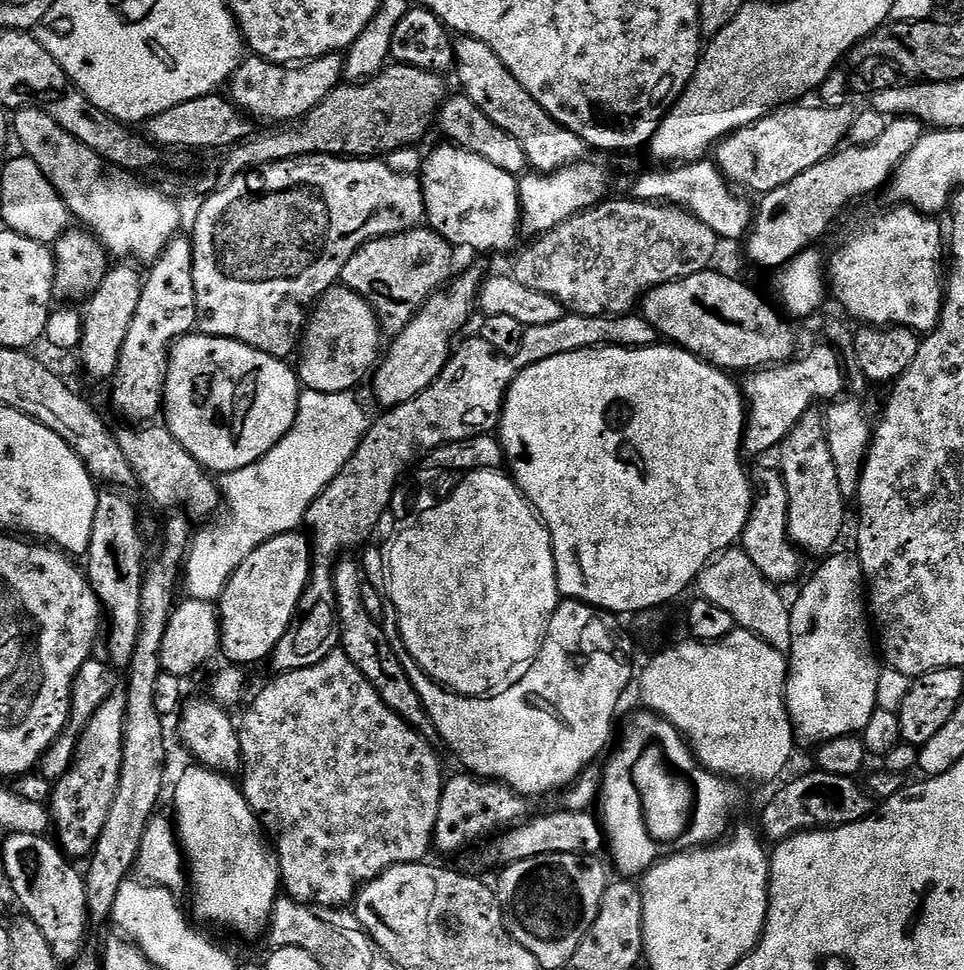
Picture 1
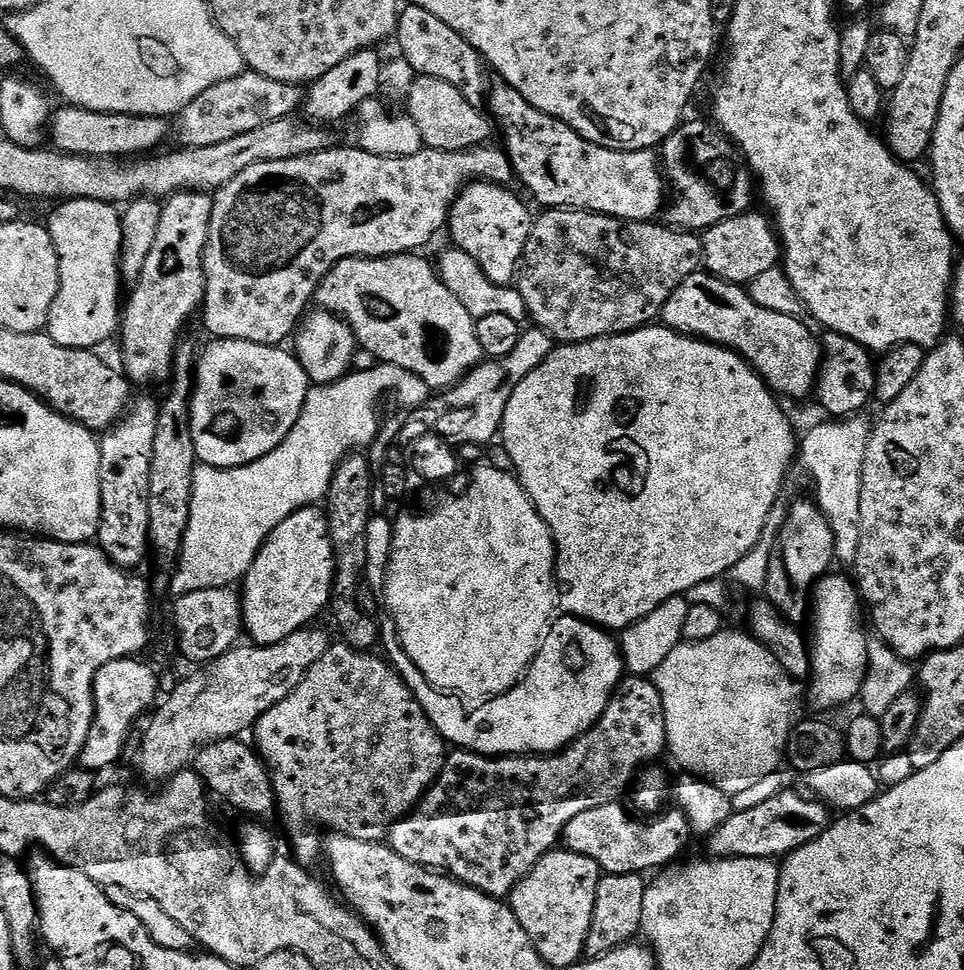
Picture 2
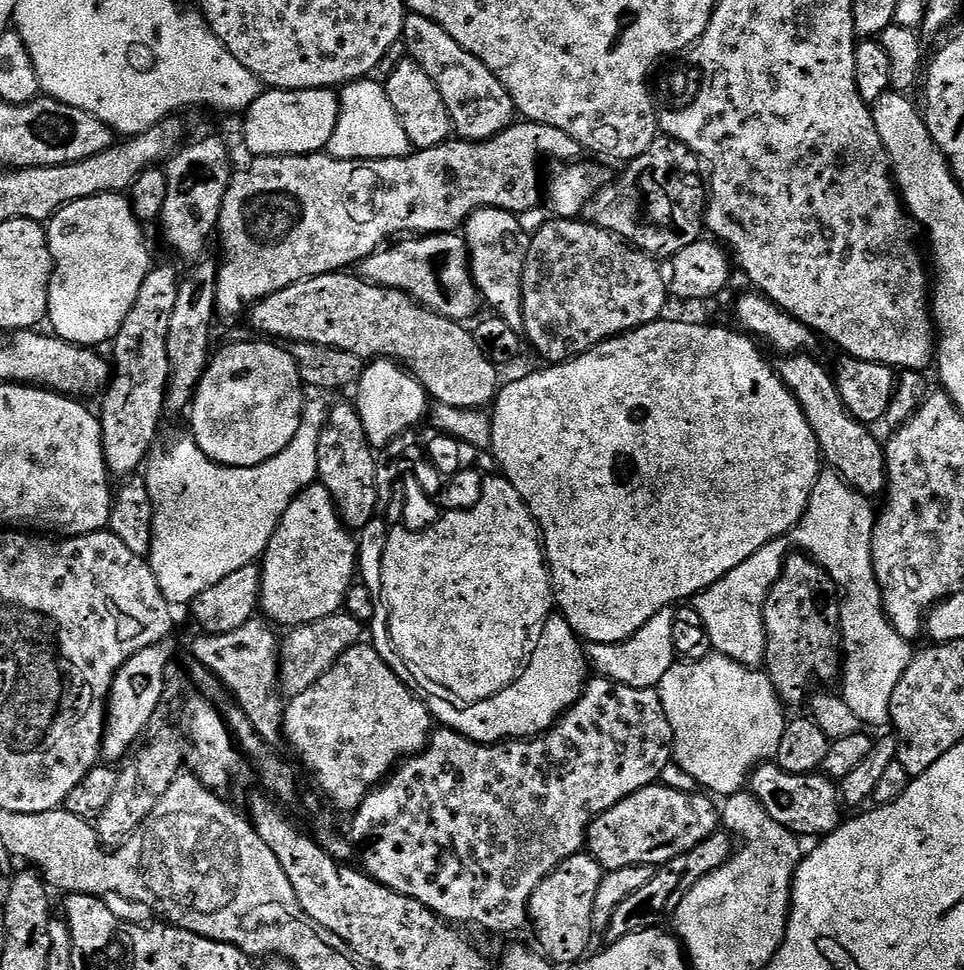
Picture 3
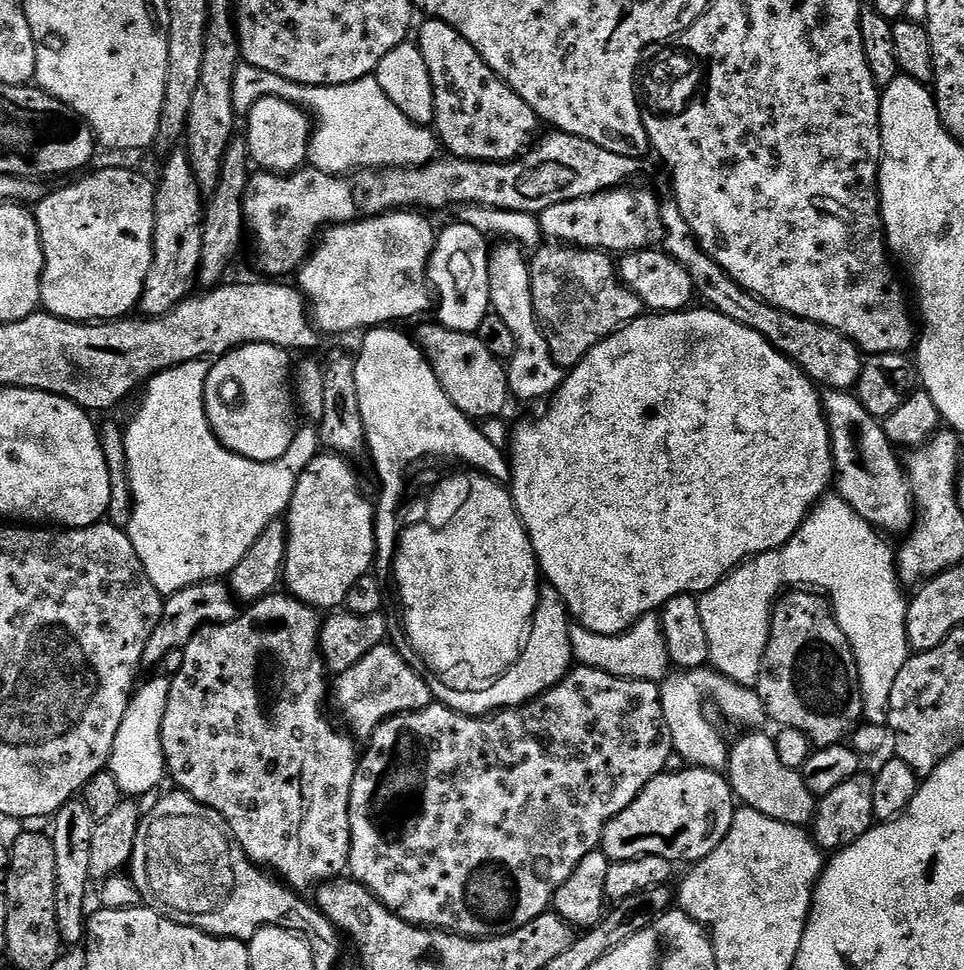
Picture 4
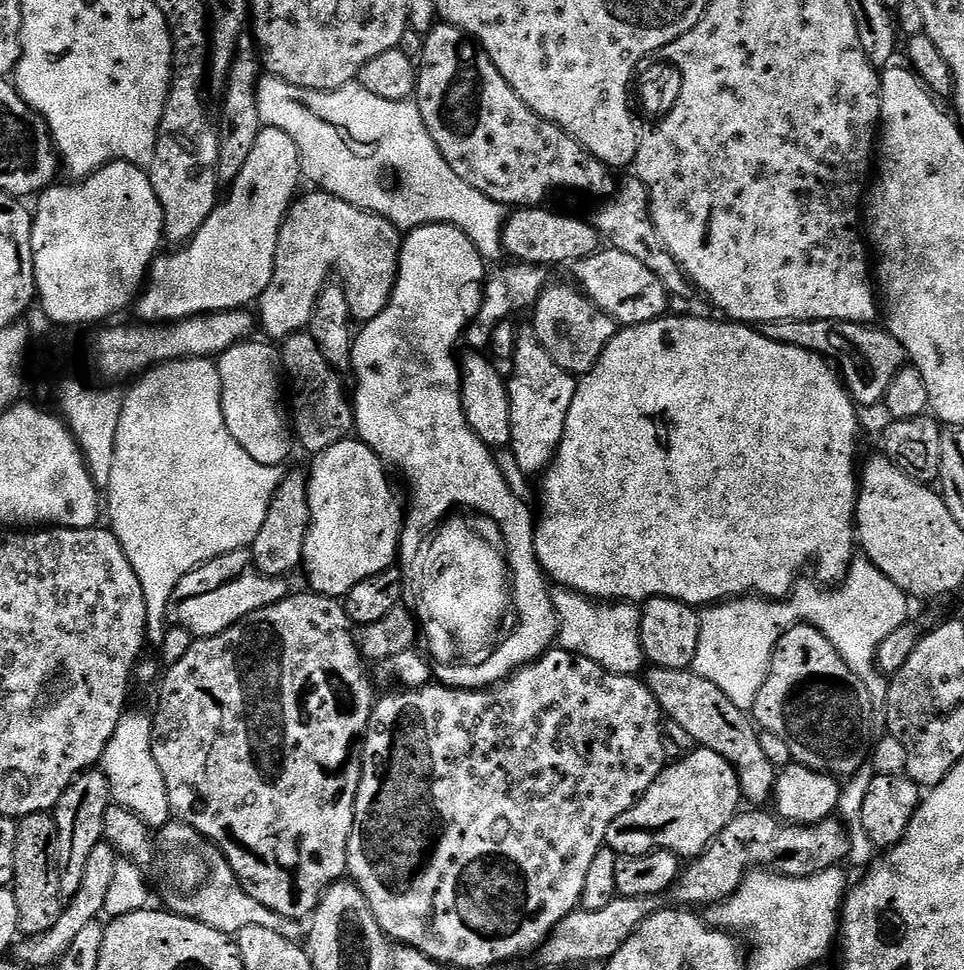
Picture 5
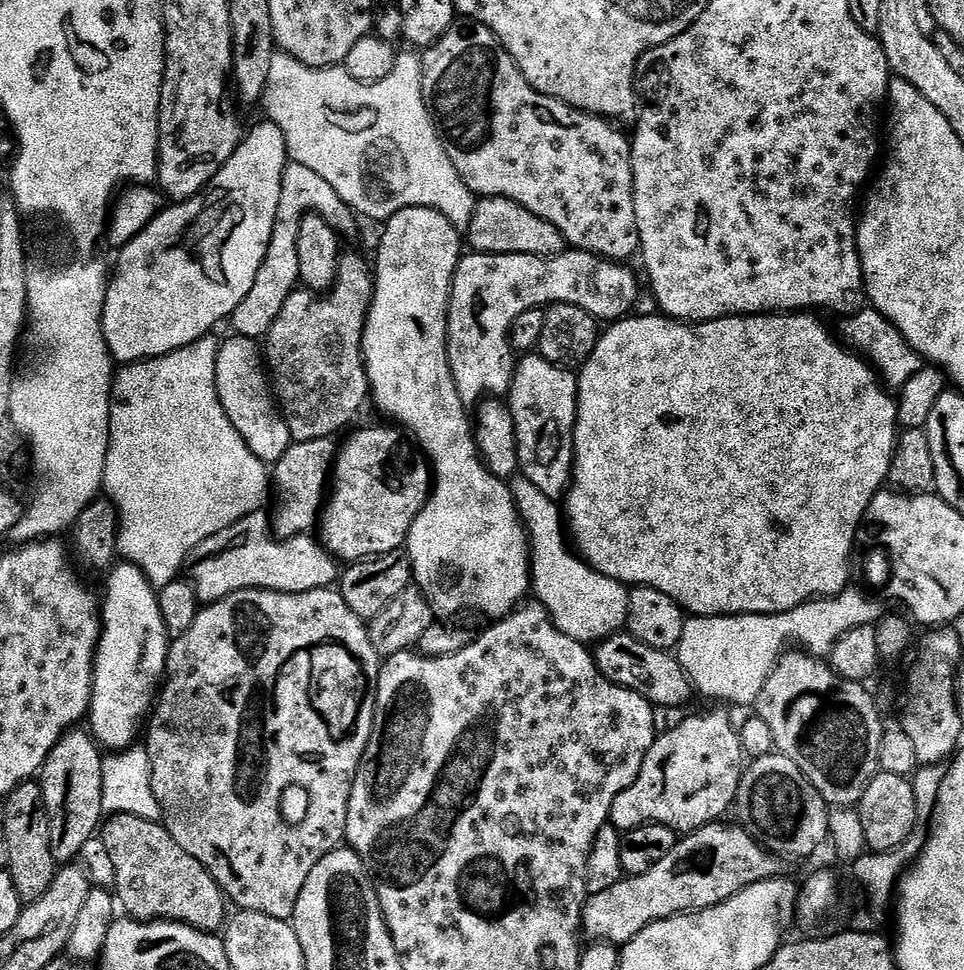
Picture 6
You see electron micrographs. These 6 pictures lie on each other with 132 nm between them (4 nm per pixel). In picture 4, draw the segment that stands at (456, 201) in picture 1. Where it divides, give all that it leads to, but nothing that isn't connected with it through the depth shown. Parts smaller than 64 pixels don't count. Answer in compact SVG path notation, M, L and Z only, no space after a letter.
M500 242L491 249L488 258L488 281L490 282L491 311L514 334L514 354L508 369L508 391L520 400L540 400L551 397L566 375L565 369L554 362L550 346L540 333L534 314L534 298L530 290L530 260L525 249L518 243Z

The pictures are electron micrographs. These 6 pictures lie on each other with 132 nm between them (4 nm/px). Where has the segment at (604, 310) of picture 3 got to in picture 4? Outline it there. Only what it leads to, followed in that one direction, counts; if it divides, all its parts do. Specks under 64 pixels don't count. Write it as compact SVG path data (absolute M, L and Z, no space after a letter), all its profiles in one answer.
M555 242L537 247L534 253L536 257L530 260L534 314L558 367L575 368L595 344L631 320L639 320L645 311L644 303L620 283L617 265L609 253Z

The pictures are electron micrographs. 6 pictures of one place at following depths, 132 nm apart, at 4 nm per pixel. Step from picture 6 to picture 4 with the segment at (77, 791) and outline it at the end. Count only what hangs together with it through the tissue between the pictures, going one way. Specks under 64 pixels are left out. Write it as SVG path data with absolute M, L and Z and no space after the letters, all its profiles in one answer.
M73 798L60 807L54 817L56 829L50 832L56 859L55 917L61 941L68 946L79 945L86 934L86 894L90 885L90 842L94 819L83 799Z

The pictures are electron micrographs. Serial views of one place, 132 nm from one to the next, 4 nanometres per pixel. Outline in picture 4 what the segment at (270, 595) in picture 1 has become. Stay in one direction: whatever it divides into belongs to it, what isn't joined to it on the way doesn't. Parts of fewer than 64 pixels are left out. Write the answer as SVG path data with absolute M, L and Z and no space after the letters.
M317 454L302 470L298 482L294 486L292 500L288 503L286 513L286 531L288 545L282 573L282 584L287 595L293 596L304 604L317 610L336 610L344 604L346 594L350 594L350 586L358 582L358 578L369 575L376 556L375 511L374 505L364 497L356 476L347 459L335 454Z

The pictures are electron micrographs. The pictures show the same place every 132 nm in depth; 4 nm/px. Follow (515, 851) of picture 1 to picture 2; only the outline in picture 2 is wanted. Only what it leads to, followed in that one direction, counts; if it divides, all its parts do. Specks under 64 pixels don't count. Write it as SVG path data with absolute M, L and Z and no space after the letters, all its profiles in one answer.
M620 802L607 804L586 810L586 814L578 814L578 818L573 818L566 826L563 847L574 854L594 858L604 874L648 874L651 868L660 870L681 859L680 851L694 836L687 812L665 810L655 818L637 818L622 805Z

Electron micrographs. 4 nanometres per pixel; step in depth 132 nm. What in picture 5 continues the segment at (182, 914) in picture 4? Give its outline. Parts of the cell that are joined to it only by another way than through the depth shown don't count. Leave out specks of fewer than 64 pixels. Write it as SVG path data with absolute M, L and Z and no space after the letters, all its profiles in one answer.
M168 822L158 834L158 860L164 867L164 892L175 911L185 916L195 916L225 930L239 930L250 920L250 896L236 879L230 862L217 844L196 831L187 822Z

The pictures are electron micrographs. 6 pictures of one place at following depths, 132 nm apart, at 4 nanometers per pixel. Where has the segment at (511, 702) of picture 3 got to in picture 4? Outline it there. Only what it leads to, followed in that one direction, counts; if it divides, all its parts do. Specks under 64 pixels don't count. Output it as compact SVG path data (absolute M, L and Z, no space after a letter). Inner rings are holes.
M550 586L540 589L539 603L532 619L532 628L528 631L528 639L520 649L520 656L501 673L499 679L480 678L470 666L458 664L452 668L438 668L430 662L430 668L424 668L422 662L411 661L411 666L430 686L433 697L446 698L448 707L467 716L479 715L479 708L464 705L467 700L480 700L484 696L483 708L487 713L499 712L504 709L504 700L512 700L512 708L520 704L529 704L534 697L554 687L561 677L568 674L573 667L572 647L570 646L570 613L562 602L560 595ZM448 696L448 697L444 697Z

